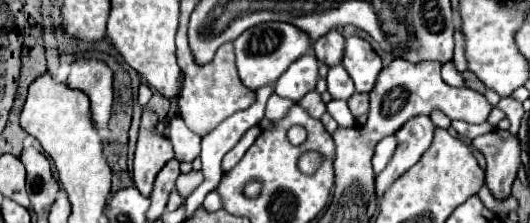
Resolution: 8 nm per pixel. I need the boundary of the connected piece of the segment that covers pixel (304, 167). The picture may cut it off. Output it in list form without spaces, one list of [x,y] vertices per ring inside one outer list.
[[[305,151],[301,157],[299,157],[299,161],[297,161],[297,165],[299,165],[299,171],[301,173],[313,173],[317,167],[321,167],[321,163],[323,163],[323,157],[317,153],[317,151]]]

